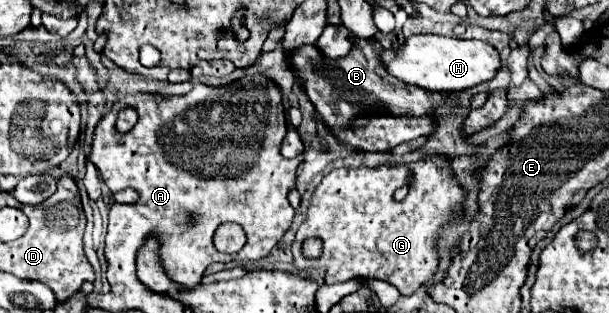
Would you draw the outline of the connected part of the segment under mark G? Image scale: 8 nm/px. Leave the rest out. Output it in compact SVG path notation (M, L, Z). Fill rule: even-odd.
M425 155L413 163L401 163L391 167L351 167L334 169L323 177L319 187L313 193L307 219L301 223L297 237L293 241L293 257L297 269L313 269L325 267L327 285L345 283L357 275L373 277L395 285L401 295L411 295L425 283L433 279L439 267L437 241L441 237L441 227L449 227L451 223L463 221L463 205L467 201L467 191L459 185L451 169L451 159L447 155ZM413 173L413 183L403 201L395 201L393 193L403 185L405 175ZM309 237L323 239L323 256L317 261L307 261L301 255L301 245Z

